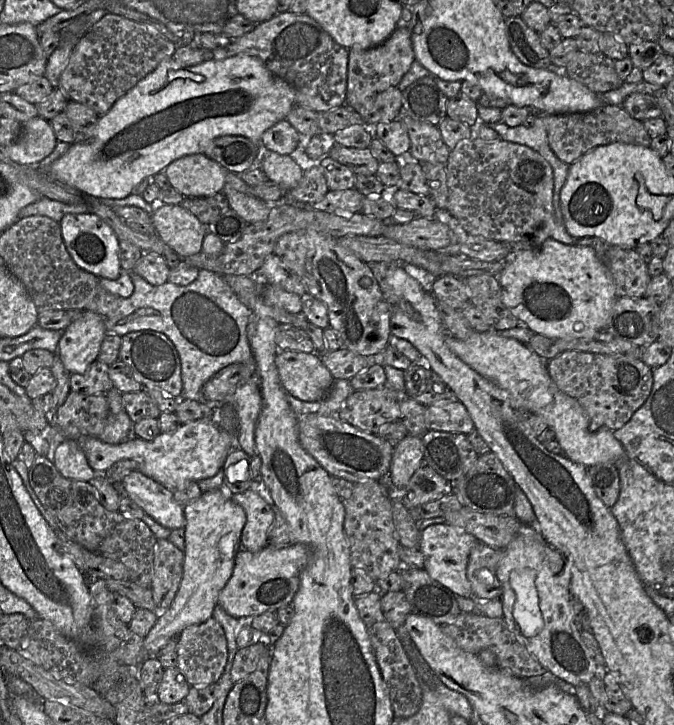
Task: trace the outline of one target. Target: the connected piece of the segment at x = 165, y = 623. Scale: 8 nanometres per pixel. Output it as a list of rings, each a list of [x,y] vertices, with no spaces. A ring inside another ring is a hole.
[[[221,489],[202,493],[198,499],[183,505],[183,508],[185,514],[185,526],[183,528],[185,549],[183,551],[184,565],[181,583],[172,604],[158,614],[154,626],[147,636],[144,637],[144,659],[158,657],[159,650],[172,638],[176,638],[185,627],[203,623],[213,616],[214,608],[218,604],[219,592],[233,573],[235,555],[240,549],[243,549],[240,546],[240,536],[246,523],[245,511],[232,498],[227,499]]]

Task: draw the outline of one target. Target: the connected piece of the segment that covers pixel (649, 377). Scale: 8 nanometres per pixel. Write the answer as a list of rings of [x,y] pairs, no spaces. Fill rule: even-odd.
[[[565,351],[549,360],[547,367],[557,389],[576,399],[586,411],[590,432],[599,428],[611,431],[622,428],[645,403],[653,386],[653,369],[642,359],[623,354]]]

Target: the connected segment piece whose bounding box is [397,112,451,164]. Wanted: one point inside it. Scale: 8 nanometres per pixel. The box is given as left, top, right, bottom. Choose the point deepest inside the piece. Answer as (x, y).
(426, 144)

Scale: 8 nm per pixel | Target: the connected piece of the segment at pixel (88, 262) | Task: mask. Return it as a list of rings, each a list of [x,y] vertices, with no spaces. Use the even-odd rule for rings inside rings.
[[[86,212],[82,214],[66,214],[59,222],[65,247],[82,269],[98,276],[115,280],[120,276],[119,239],[113,229],[99,216]]]

